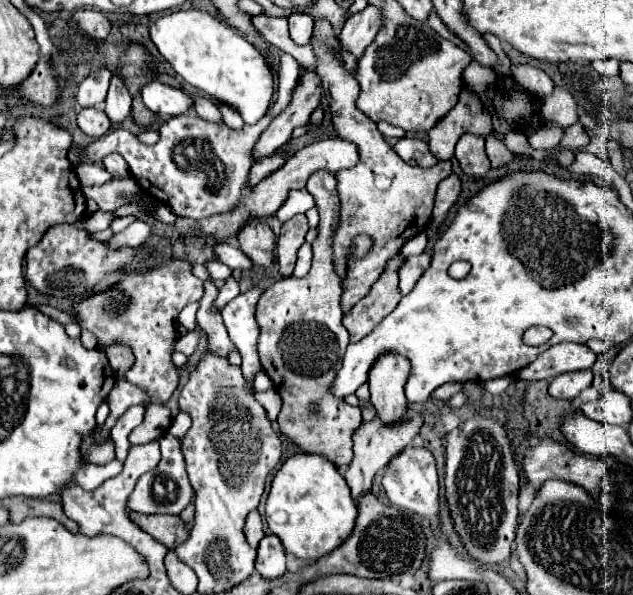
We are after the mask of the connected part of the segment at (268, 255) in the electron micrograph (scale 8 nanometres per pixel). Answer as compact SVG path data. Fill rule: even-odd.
M252 220L248 222L240 234L238 234L238 242L242 252L258 266L262 266L264 270L272 268L274 264L274 246L276 246L276 236L270 230L268 224L260 222L260 220Z

